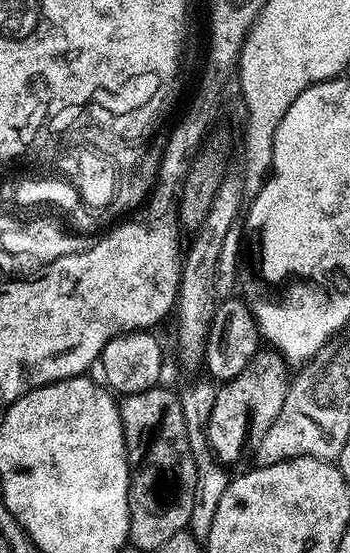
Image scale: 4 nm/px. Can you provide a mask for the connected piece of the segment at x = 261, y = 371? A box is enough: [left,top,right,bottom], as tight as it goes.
[207,353,289,464]

